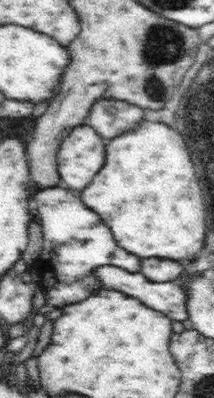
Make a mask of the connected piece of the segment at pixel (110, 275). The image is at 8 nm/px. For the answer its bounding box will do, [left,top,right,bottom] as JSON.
[96,265,186,323]

